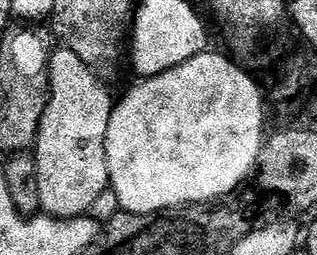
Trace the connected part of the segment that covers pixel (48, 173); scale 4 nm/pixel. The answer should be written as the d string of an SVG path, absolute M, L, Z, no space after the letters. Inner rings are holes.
M63 48L53 49L48 62L48 103L46 112L40 121L34 157L38 164L38 196L40 209L53 218L82 218L91 211L94 200L109 189L108 153L106 139L110 128L110 116L114 97L104 87L105 79L76 56L74 52Z

